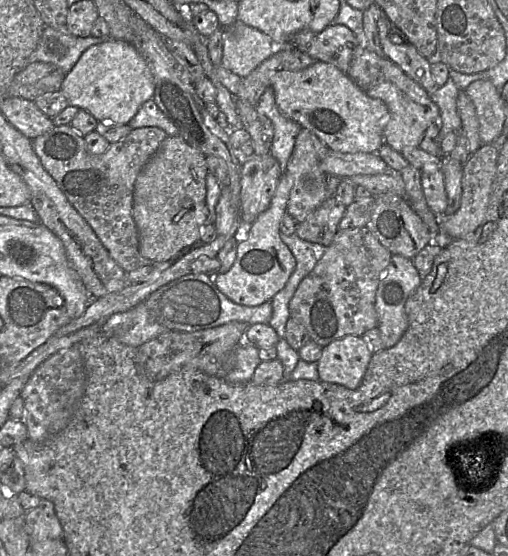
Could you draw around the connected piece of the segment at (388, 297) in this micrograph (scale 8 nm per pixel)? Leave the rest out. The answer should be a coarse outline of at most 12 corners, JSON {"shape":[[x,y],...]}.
{"shape":[[394,254],[375,295],[386,348],[408,327],[405,304],[422,281],[413,260]]}

